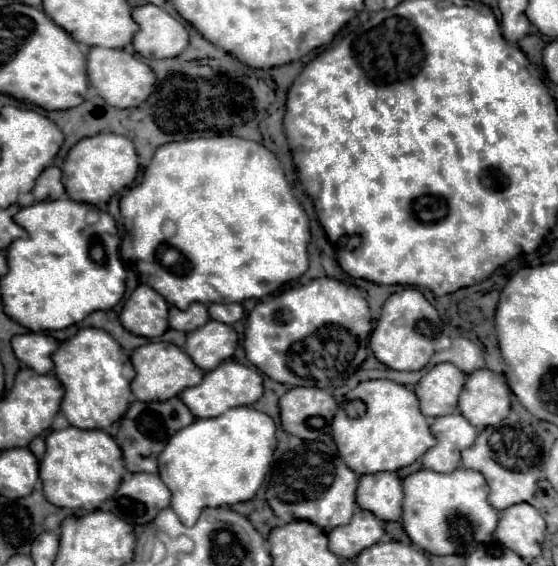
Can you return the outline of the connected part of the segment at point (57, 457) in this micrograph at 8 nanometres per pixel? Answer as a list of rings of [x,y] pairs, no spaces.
[[[68,426],[64,430],[54,430],[46,438],[46,454],[40,462],[40,480],[44,484],[46,500],[54,506],[96,510],[118,490],[122,474],[122,450],[114,438],[102,430],[80,430]]]

